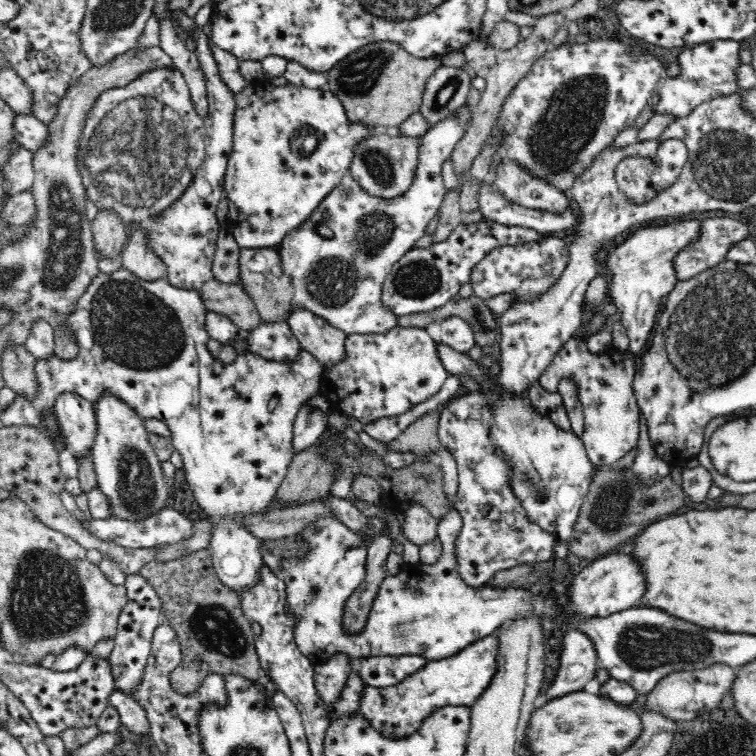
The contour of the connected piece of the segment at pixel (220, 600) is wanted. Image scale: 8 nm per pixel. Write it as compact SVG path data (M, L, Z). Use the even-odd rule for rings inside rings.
M209 548L166 562L150 561L139 570L138 574L144 577L157 592L161 600L162 617L176 631L181 642L183 660L170 674L170 683L176 693L182 696L198 694L202 682L210 674L218 674L224 678L228 674L236 674L254 682L262 676L263 670L255 647L256 636L252 631L249 618L244 614L241 598L218 578Z

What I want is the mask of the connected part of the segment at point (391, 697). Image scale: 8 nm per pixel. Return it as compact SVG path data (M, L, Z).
M493 633L469 644L447 659L427 661L418 672L408 676L399 684L390 687L367 686L363 691L359 713L388 739L411 736L421 728L422 721L440 708L474 705L474 702L492 684L498 672L498 653L499 638L497 633Z

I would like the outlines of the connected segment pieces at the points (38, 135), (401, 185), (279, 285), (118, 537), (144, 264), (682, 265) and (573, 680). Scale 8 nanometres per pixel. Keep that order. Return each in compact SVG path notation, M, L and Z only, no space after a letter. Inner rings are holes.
M16 112L14 114L14 140L28 150L36 152L48 138L46 123L38 120L32 114Z
M390 131L362 138L354 146L354 156L348 172L352 179L359 183L361 189L371 196L390 199L404 195L411 188L416 172L421 138L422 136L401 138L397 133Z
M246 248L239 253L240 286L250 295L258 309L259 315L266 324L288 324L293 310L293 286L290 277L284 275L281 268L279 250L274 248Z
M172 506L163 508L160 512L154 513L141 521L127 521L110 516L104 520L90 518L83 525L102 540L108 540L124 548L133 549L158 548L160 545L171 545L189 539L193 535L193 521L180 514Z
M142 227L130 236L122 250L122 267L146 282L164 279L167 269L163 261L148 247L146 236L147 230Z
M732 218L702 221L702 235L674 260L678 280L688 280L726 260L737 242L750 238L749 226Z
M566 629L560 643L560 667L546 692L546 702L583 690L595 678L599 668L594 645L586 634L576 629Z

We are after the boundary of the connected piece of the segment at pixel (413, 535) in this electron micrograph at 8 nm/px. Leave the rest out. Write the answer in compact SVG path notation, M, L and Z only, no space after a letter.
M412 505L400 522L400 532L405 540L420 548L436 540L438 523L422 505Z

